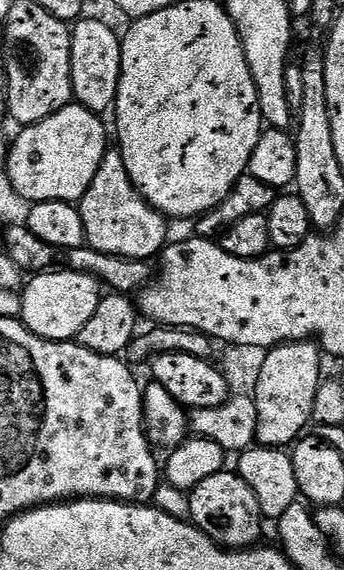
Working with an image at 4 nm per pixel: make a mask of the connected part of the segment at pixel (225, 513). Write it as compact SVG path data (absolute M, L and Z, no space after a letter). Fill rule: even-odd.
M224 469L208 481L200 481L194 490L189 492L189 522L198 527L212 542L227 549L249 549L259 542L264 520L260 513L260 505L256 505L256 496L252 489L244 485L242 478L233 470Z

